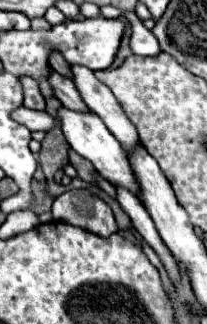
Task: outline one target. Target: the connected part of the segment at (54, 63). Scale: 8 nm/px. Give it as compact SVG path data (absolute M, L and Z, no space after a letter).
M56 52L50 54L50 66L52 66L58 74L62 74L62 76L66 76L66 78L70 78L70 80L74 78L74 76L72 76L72 68L70 68L70 64L62 58L62 54L56 54Z

